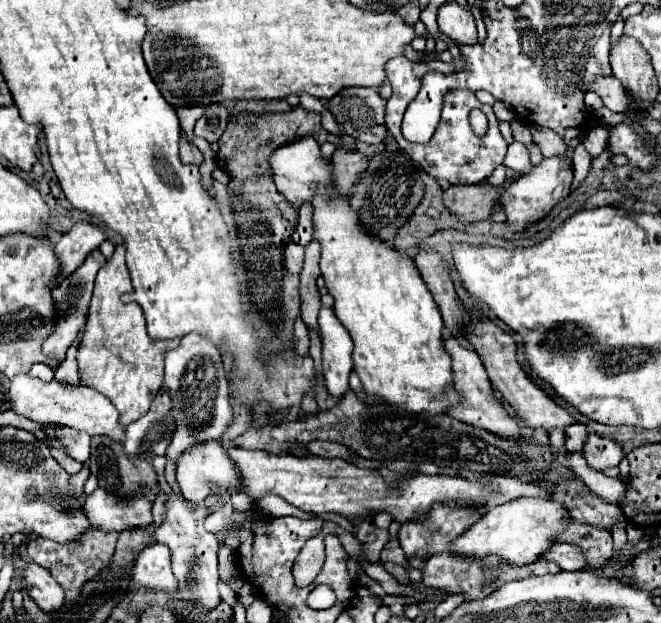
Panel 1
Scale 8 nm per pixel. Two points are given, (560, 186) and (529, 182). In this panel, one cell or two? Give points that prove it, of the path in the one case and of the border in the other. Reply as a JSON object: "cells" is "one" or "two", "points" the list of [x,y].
{"cells":"one","points":[[560,183]]}

